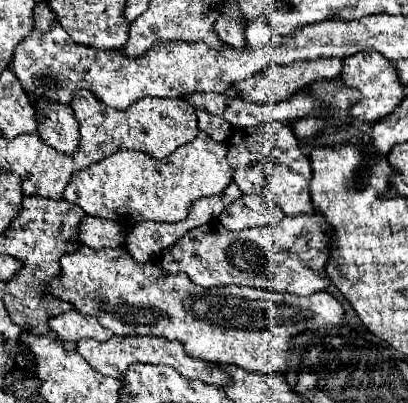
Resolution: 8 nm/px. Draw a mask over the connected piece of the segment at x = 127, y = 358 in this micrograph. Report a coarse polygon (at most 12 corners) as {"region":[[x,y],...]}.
{"region":[[151,335],[83,339],[77,351],[103,375],[161,363],[223,387],[227,373],[191,359],[183,345]]}

